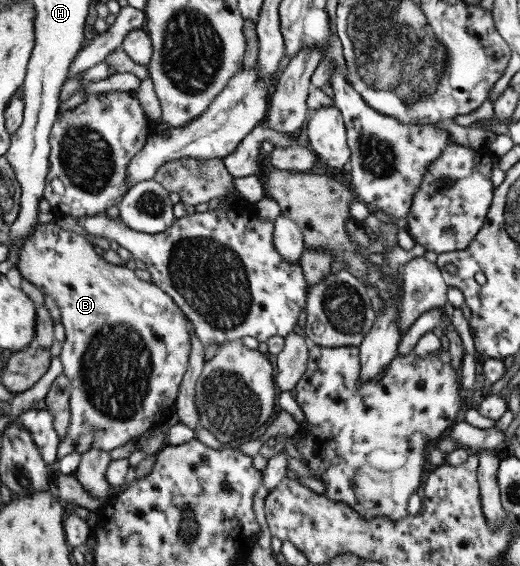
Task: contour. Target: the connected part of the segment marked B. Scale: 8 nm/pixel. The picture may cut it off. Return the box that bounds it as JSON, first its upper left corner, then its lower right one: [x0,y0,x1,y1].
[16,221,192,460]

